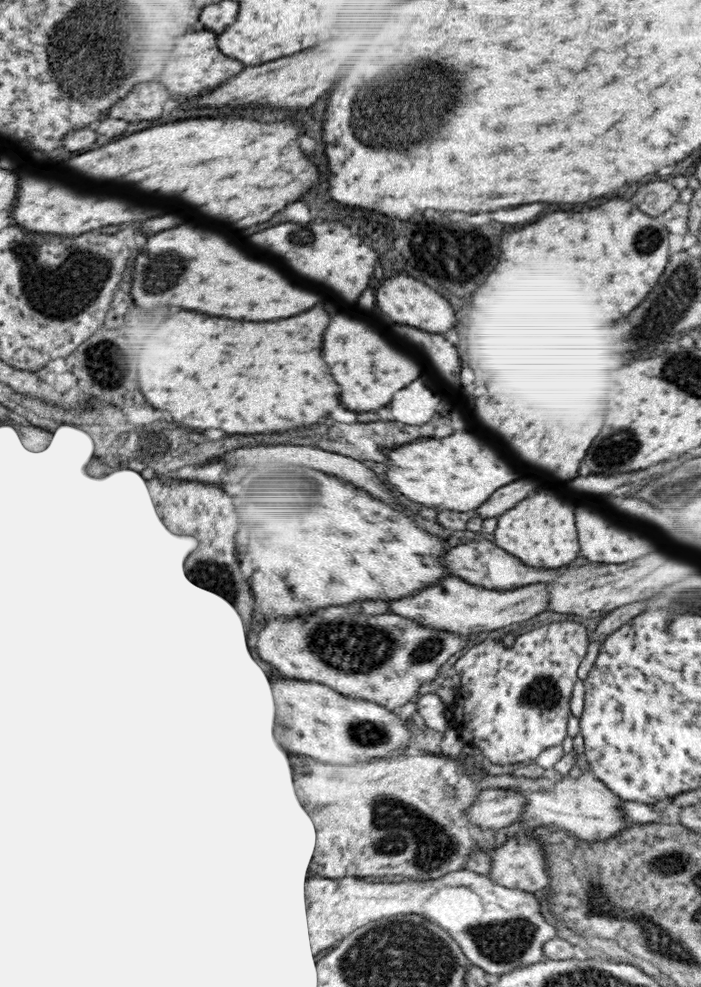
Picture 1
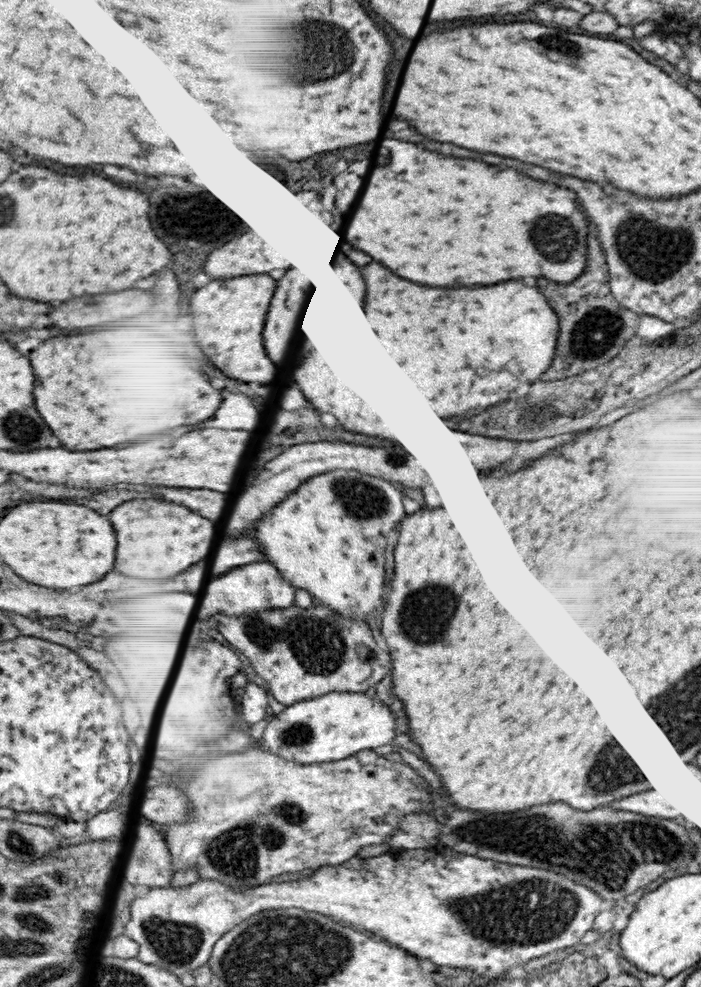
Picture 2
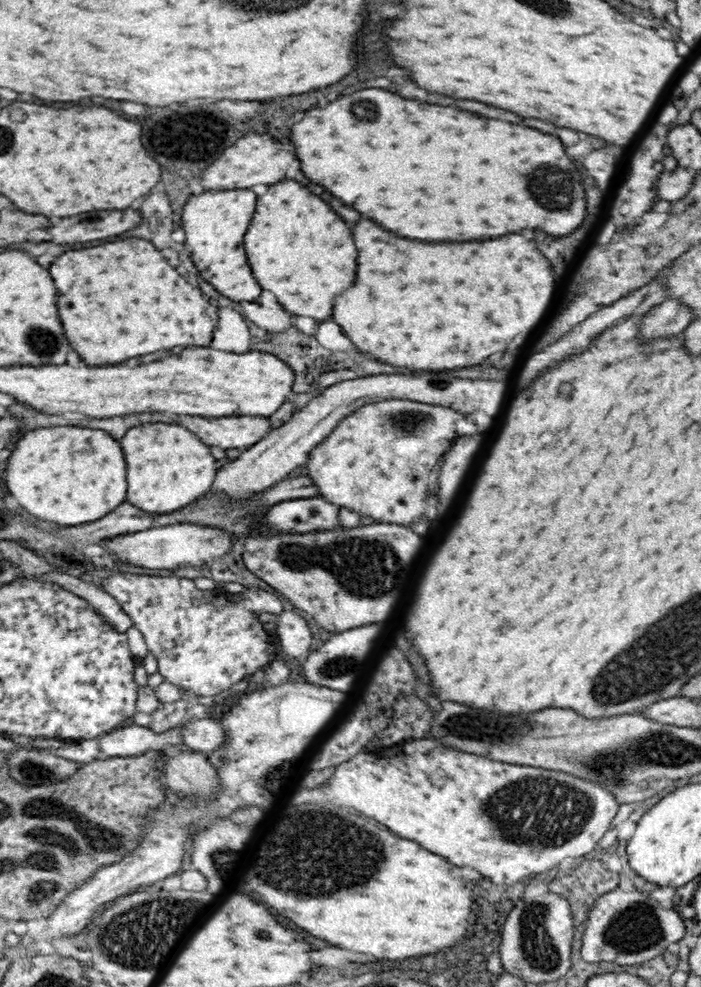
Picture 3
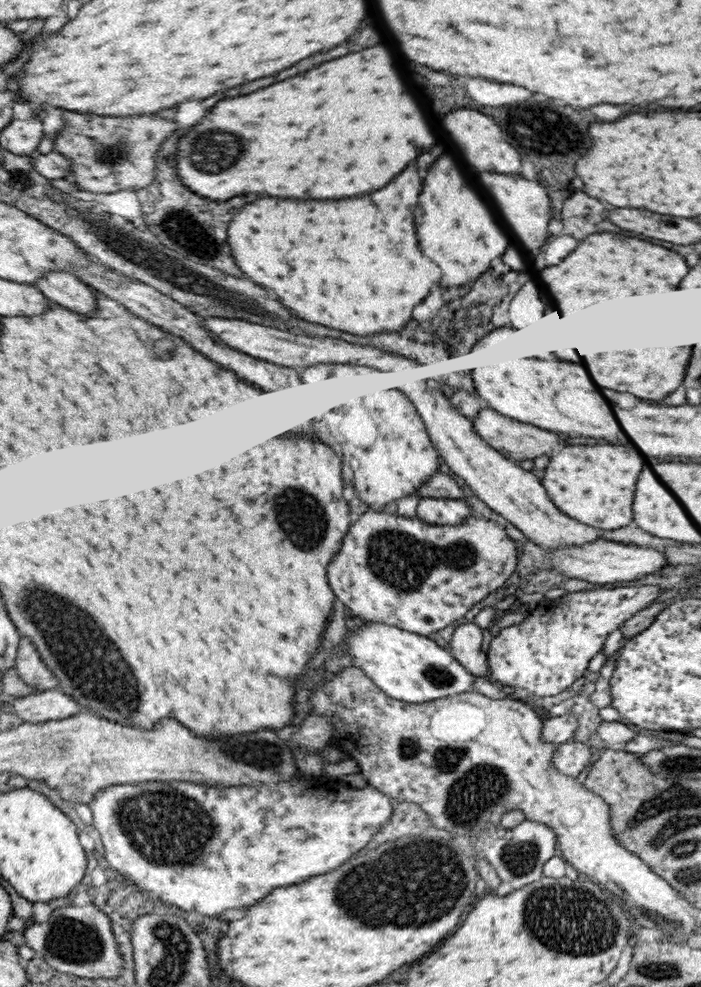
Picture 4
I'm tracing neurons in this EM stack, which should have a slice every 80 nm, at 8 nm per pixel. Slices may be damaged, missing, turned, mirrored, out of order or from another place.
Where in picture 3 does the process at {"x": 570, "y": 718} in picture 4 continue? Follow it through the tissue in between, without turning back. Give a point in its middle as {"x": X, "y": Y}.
{"x": 207, "y": 735}

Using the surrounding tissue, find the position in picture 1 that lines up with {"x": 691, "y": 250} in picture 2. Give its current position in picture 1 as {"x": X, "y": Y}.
{"x": 27, "y": 291}

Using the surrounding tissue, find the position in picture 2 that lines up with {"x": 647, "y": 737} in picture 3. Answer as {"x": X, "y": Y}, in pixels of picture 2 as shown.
{"x": 637, "y": 828}

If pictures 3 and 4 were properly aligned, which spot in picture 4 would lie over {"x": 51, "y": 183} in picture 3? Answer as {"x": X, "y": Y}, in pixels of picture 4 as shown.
{"x": 683, "y": 186}

